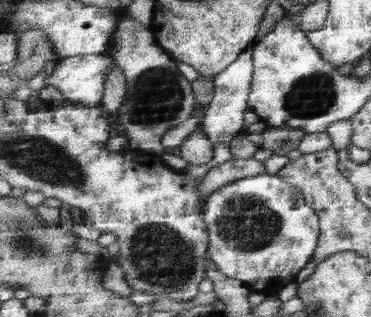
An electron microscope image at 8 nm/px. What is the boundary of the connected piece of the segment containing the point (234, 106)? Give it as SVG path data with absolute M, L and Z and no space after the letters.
M255 45L250 46L240 55L240 58L228 66L228 70L220 72L214 78L215 96L207 110L207 117L204 121L204 131L207 132L208 138L218 144L218 142L226 142L230 145L233 140L243 136L247 128L246 112L251 108L249 102L251 98L253 81L255 80Z

